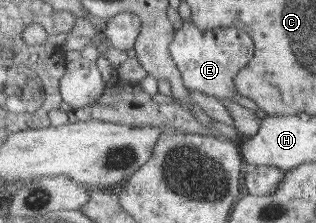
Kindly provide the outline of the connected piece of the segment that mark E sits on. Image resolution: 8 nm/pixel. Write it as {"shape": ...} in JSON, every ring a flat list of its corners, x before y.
{"shape":[[189,17,176,31,170,52,187,90,195,95,203,92,219,99,227,97,228,100,233,100,233,96,239,94,234,84,235,76,254,59,256,44,243,29,231,26,202,30,193,22,193,18]]}

